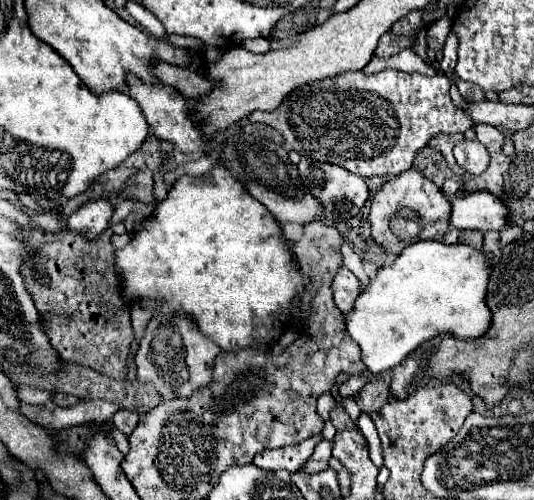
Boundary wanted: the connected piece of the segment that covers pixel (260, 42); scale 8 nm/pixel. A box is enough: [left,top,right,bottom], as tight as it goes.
[242,38,270,54]

